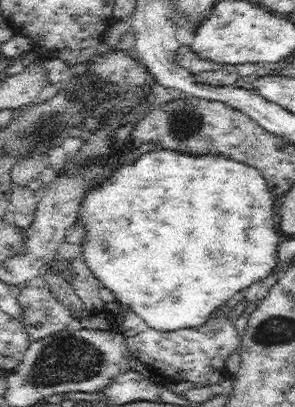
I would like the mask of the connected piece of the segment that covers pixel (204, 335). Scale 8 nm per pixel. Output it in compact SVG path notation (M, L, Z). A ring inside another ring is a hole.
M118 303L121 314L113 314L103 307L103 311L92 309L92 314L103 313L114 323L114 328L125 336L126 348L136 359L151 366L160 380L170 382L191 381L198 385L223 386L230 381L231 373L225 363L235 349L240 347L240 337L235 328L235 321L229 317L230 307L219 306L203 325L184 327L183 329L163 331L153 330L129 306Z

